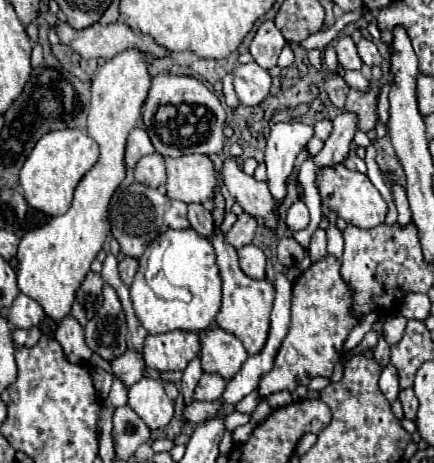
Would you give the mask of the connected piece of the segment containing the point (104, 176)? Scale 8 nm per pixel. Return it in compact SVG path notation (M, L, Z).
M138 47L120 51L98 69L96 77L92 79L92 103L86 131L100 145L100 159L78 183L70 211L60 217L52 217L46 225L28 231L20 239L16 271L18 289L34 299L56 325L70 315L74 295L90 271L90 263L96 259L106 241L108 203L124 179L126 137L136 127L140 107L150 89L150 79L148 55Z

